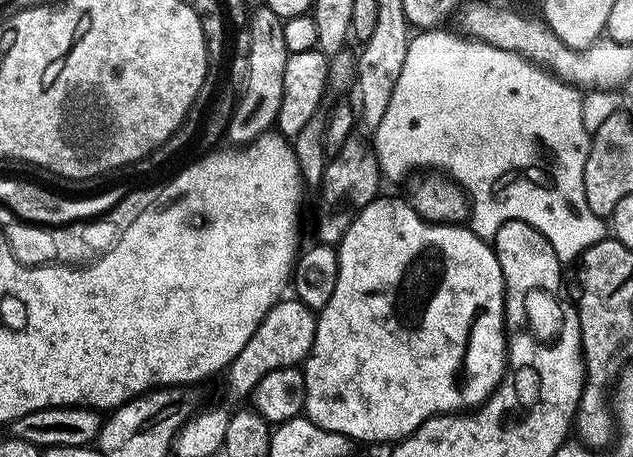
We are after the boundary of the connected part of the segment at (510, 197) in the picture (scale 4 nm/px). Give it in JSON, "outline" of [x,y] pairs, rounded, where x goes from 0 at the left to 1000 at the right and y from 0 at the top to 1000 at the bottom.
{"outline":[[[668,66],[649,81],[640,118],[640,144],[633,144],[633,171],[627,171],[627,188],[621,188],[621,214],[615,214],[608,258],[602,258],[599,274],[589,282],[589,298],[592,298],[589,322],[600,379],[610,392],[613,385],[618,394],[635,396],[638,387],[657,372],[698,372],[736,420],[738,435],[742,440],[741,497],[761,525],[780,527],[785,503],[791,503],[798,486],[821,481],[842,495],[863,521],[867,538],[874,538],[877,562],[885,573],[913,571],[921,551],[930,547],[930,538],[949,530],[962,508],[954,475],[937,468],[937,460],[930,460],[930,442],[924,442],[924,363],[916,352],[930,337],[935,291],[930,280],[927,289],[927,263],[921,256],[921,219],[915,212],[919,210],[916,195],[891,184],[882,168],[828,131],[814,114],[791,109],[779,103],[777,96],[763,96],[757,88],[730,83],[722,74],[711,79],[706,70],[694,68],[697,66]]]}

